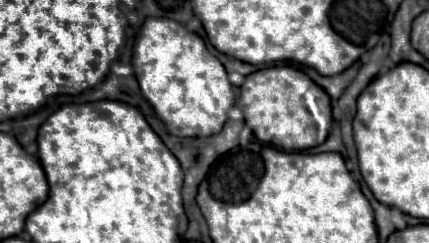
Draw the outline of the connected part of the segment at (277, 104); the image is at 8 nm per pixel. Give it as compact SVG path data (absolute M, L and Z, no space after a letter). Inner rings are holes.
M289 64L272 65L245 77L237 107L245 115L247 127L255 133L261 143L271 143L281 151L301 151L322 144L328 137L332 125L331 98L326 91L313 82L301 69Z

